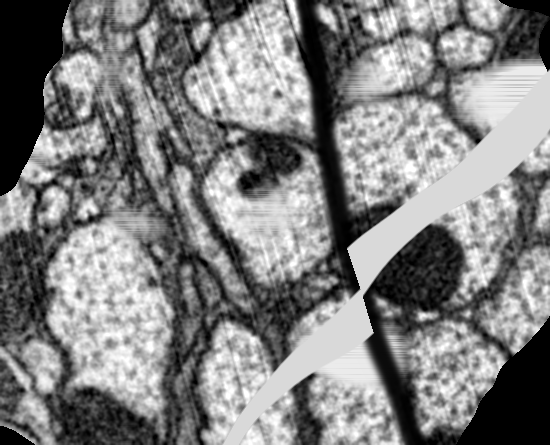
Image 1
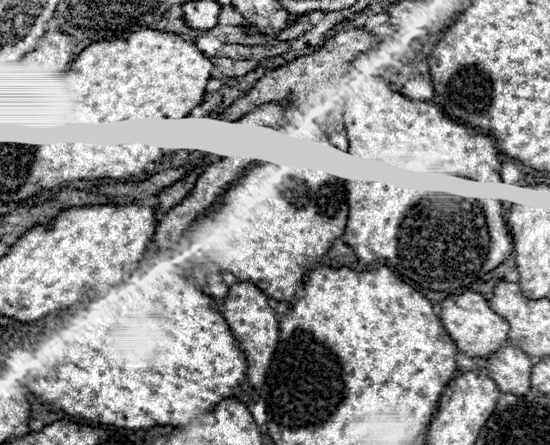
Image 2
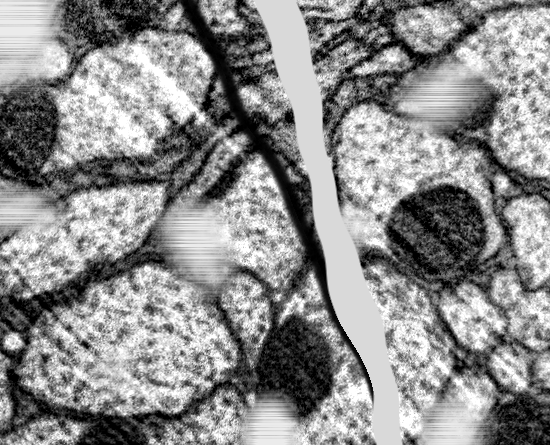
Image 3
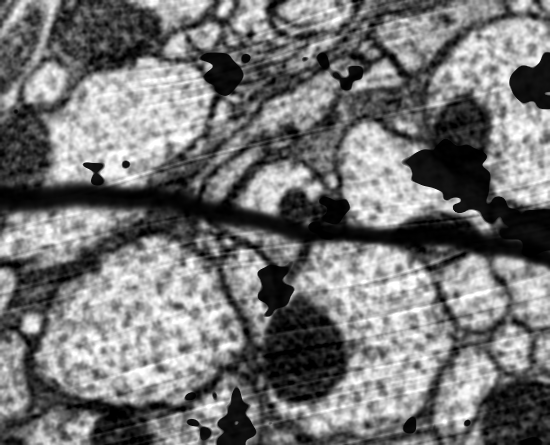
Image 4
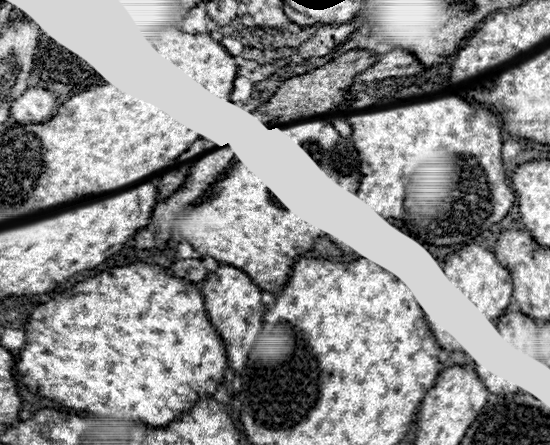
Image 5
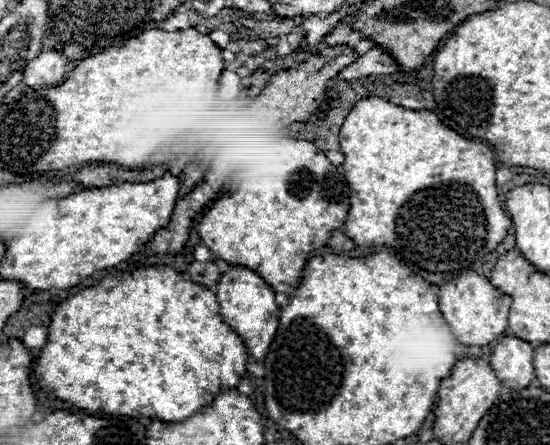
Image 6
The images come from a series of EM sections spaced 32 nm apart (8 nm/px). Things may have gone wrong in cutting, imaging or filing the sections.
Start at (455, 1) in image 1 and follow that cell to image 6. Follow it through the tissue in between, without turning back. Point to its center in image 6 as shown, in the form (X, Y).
(536, 317)

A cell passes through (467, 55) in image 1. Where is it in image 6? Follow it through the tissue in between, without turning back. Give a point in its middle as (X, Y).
(512, 360)

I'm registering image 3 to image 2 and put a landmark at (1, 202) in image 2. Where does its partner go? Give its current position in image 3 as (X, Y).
(15, 186)

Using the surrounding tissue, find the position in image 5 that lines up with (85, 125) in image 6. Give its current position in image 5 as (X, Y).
(75, 158)

